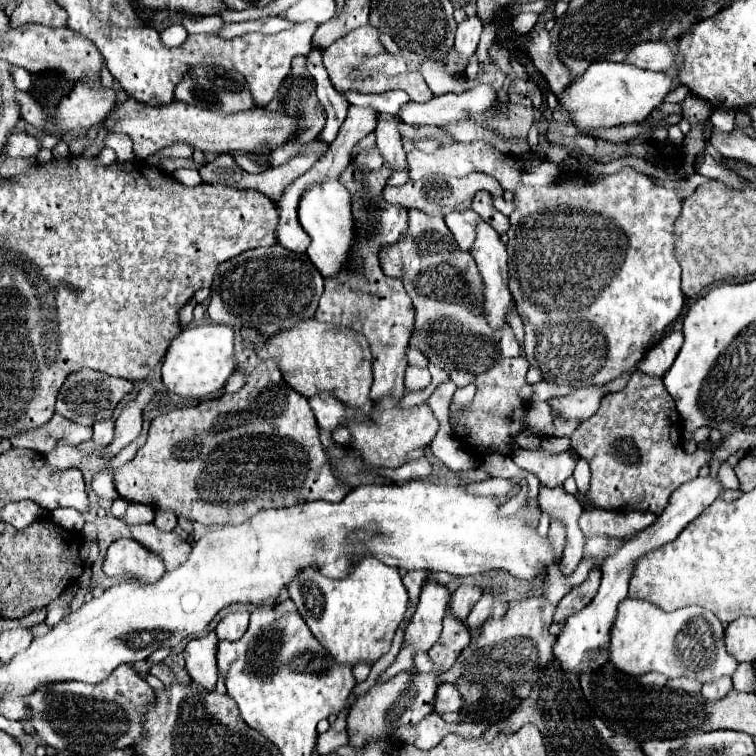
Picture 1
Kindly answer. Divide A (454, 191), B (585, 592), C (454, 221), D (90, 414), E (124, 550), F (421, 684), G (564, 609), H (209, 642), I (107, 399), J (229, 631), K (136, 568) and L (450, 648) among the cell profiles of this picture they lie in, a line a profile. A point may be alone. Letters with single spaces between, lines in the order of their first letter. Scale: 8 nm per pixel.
A
B G
C
D I
E K
F
H
J
L

